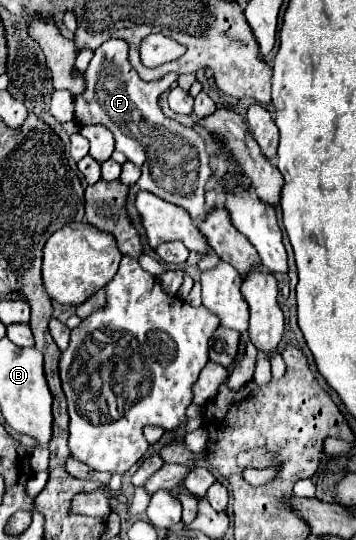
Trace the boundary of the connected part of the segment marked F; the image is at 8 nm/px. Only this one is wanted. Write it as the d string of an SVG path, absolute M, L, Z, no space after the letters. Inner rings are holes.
M109 39L95 51L95 55L93 55L93 59L91 59L91 63L89 63L89 67L85 71L87 89L83 91L83 95L75 97L75 121L79 125L89 125L89 123L91 125L93 123L105 125L115 135L115 149L125 153L127 159L141 169L141 177L137 181L139 189L149 191L149 193L161 197L167 203L183 207L185 211L189 211L189 215L199 225L207 217L205 183L213 175L213 169L209 165L209 153L207 153L205 141L193 127L185 127L185 125L165 117L161 113L159 105L157 105L159 93L169 89L177 81L177 77L179 77L177 73L167 73L165 77L161 77L157 81L145 83L129 63L129 45L125 41L121 41L121 39Z

